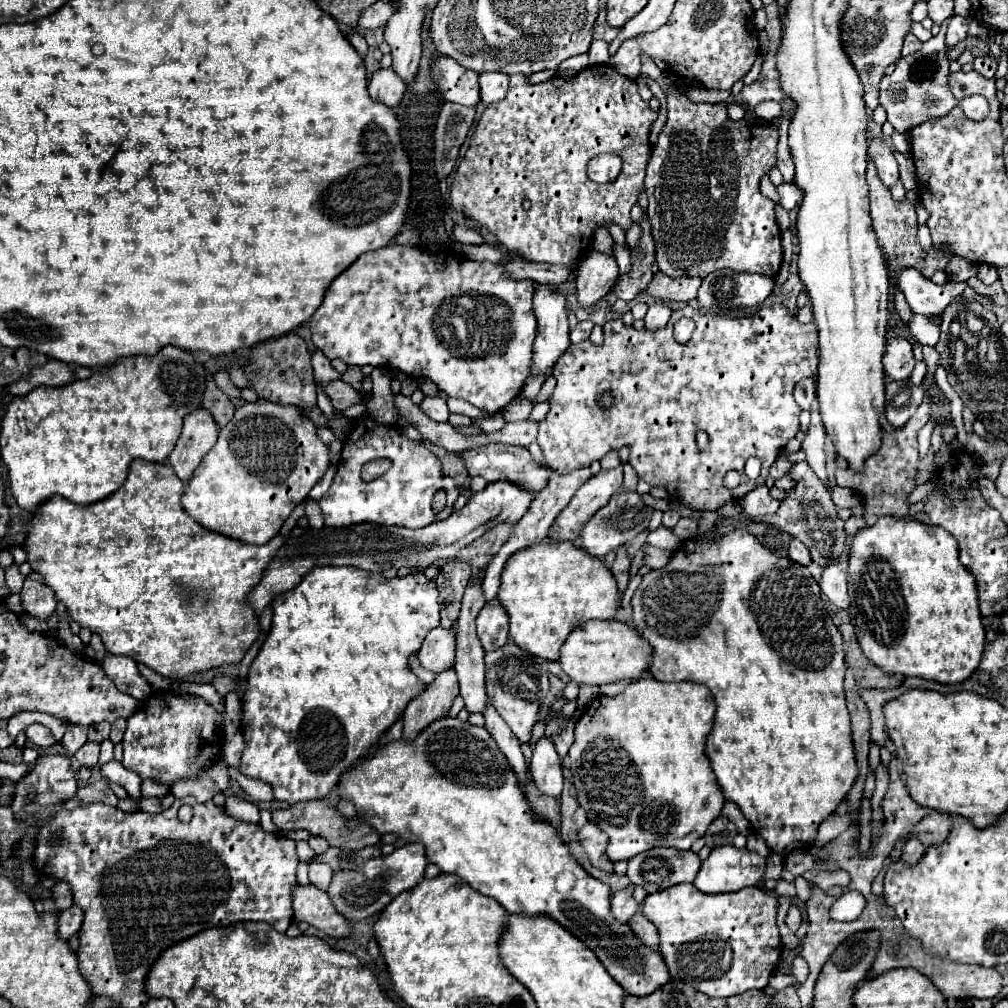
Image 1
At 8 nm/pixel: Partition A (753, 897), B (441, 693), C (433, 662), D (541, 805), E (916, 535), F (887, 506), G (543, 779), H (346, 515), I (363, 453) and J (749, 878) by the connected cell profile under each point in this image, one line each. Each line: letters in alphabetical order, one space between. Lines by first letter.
A
B
C
D
E
F
G
H I
J

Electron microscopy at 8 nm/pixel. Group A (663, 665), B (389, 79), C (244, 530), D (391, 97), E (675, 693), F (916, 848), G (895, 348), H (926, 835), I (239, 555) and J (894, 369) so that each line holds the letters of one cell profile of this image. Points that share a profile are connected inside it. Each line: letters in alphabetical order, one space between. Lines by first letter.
A
B D
C
E
F
G J
H
I

